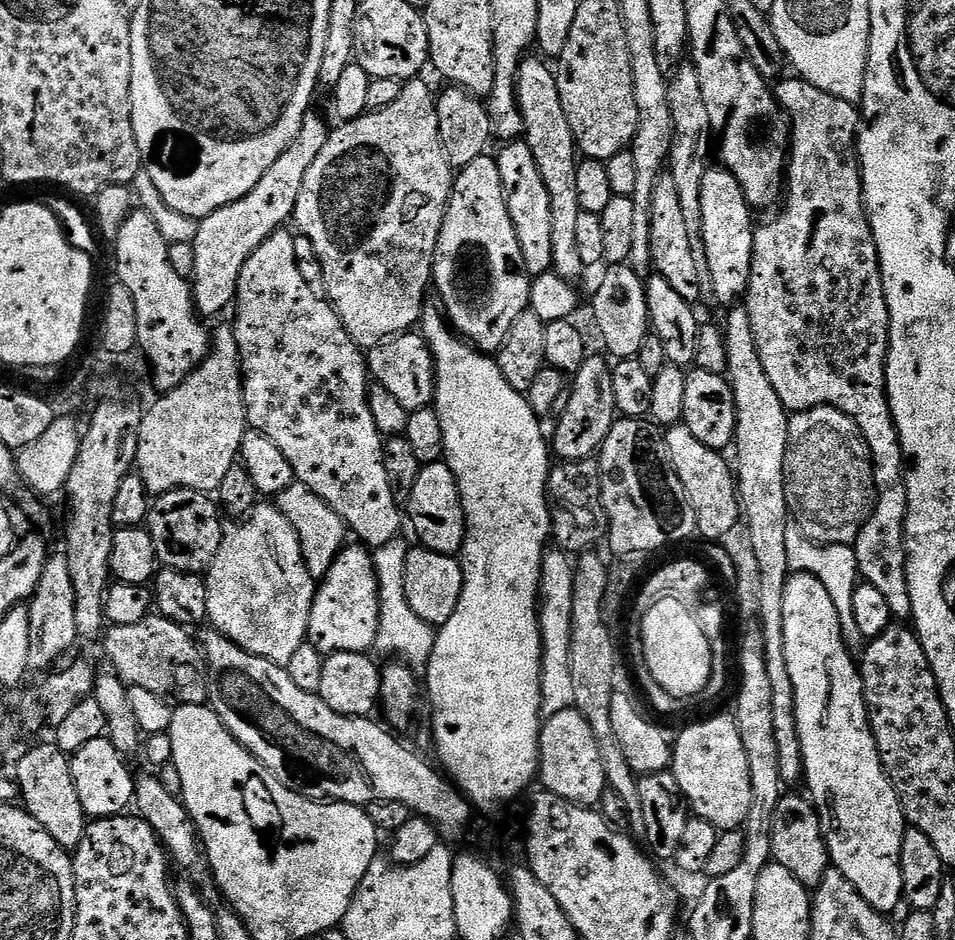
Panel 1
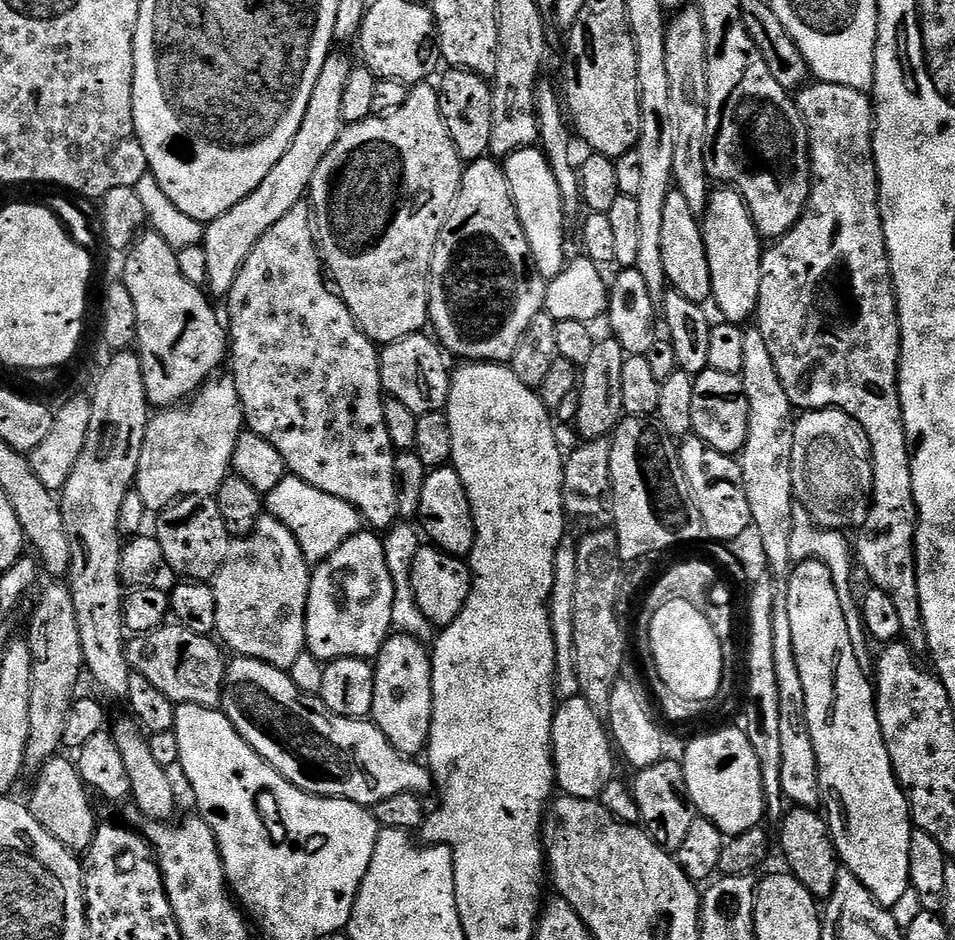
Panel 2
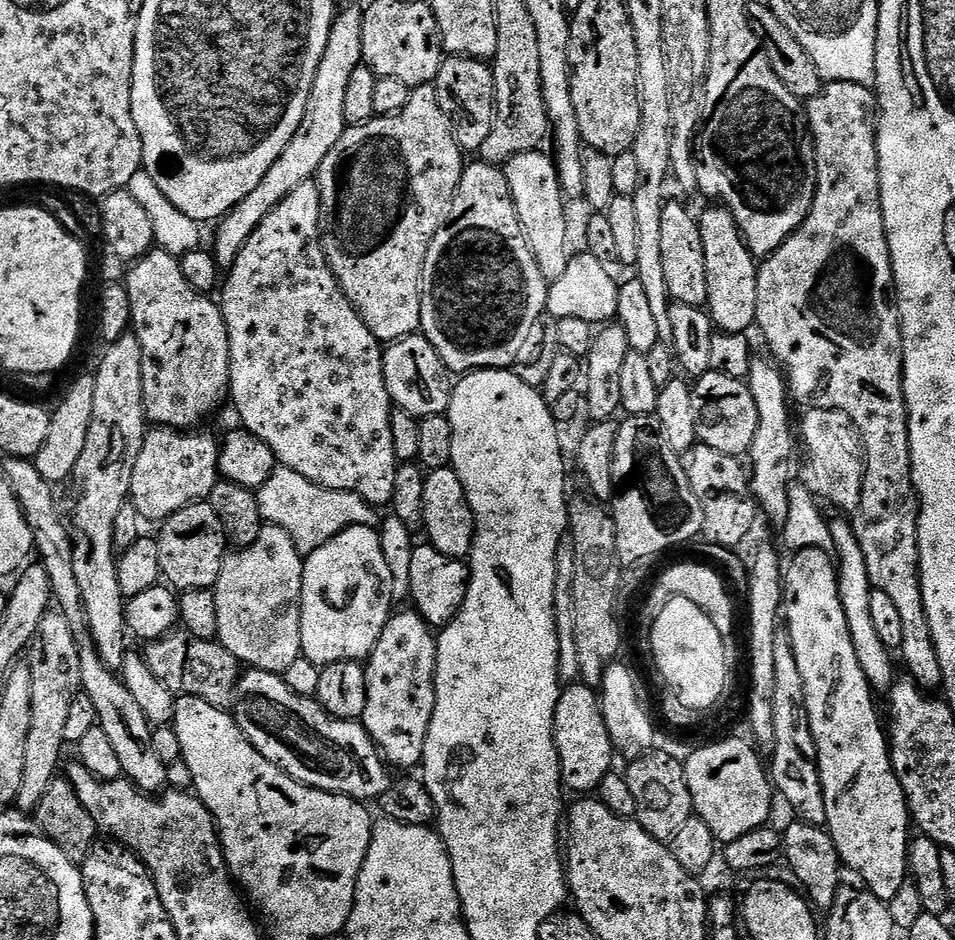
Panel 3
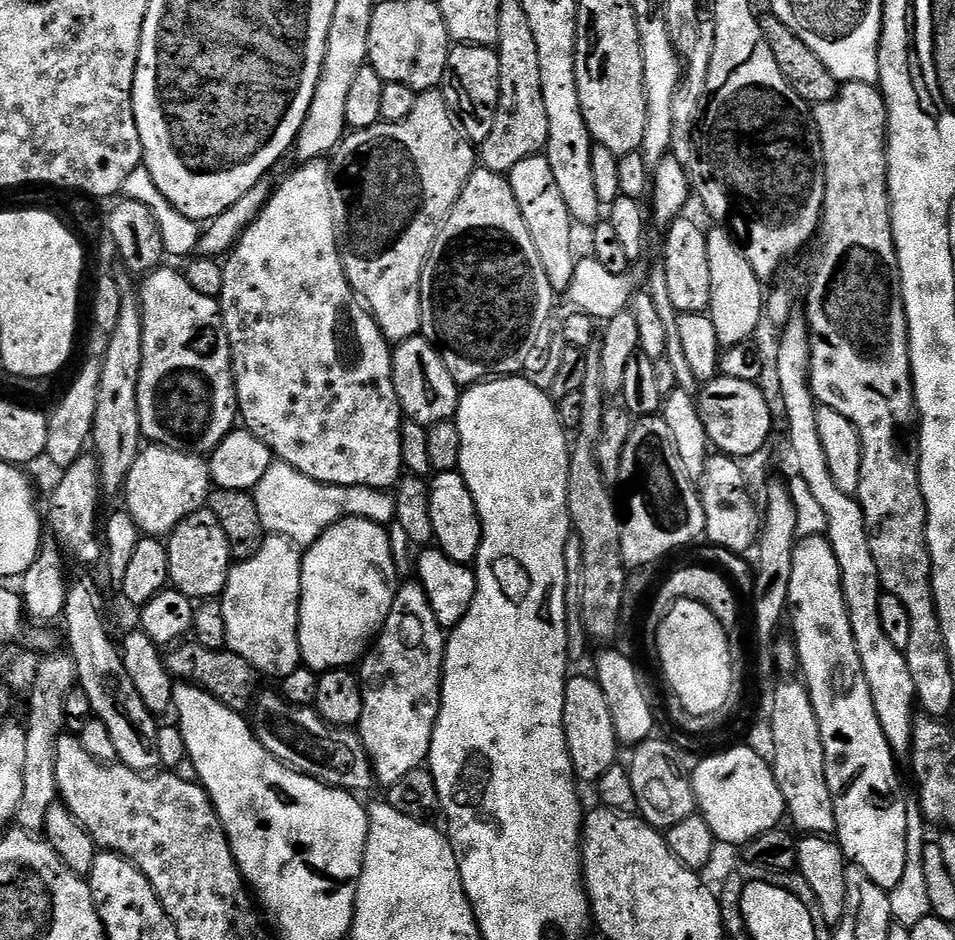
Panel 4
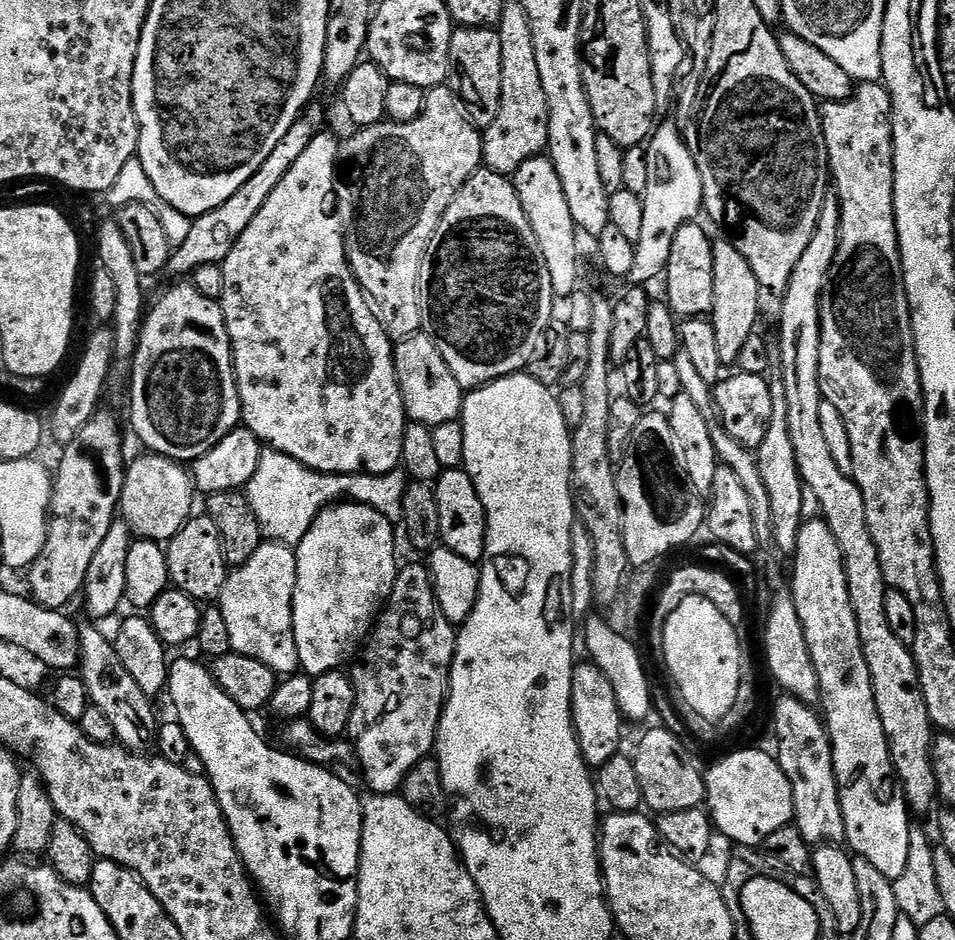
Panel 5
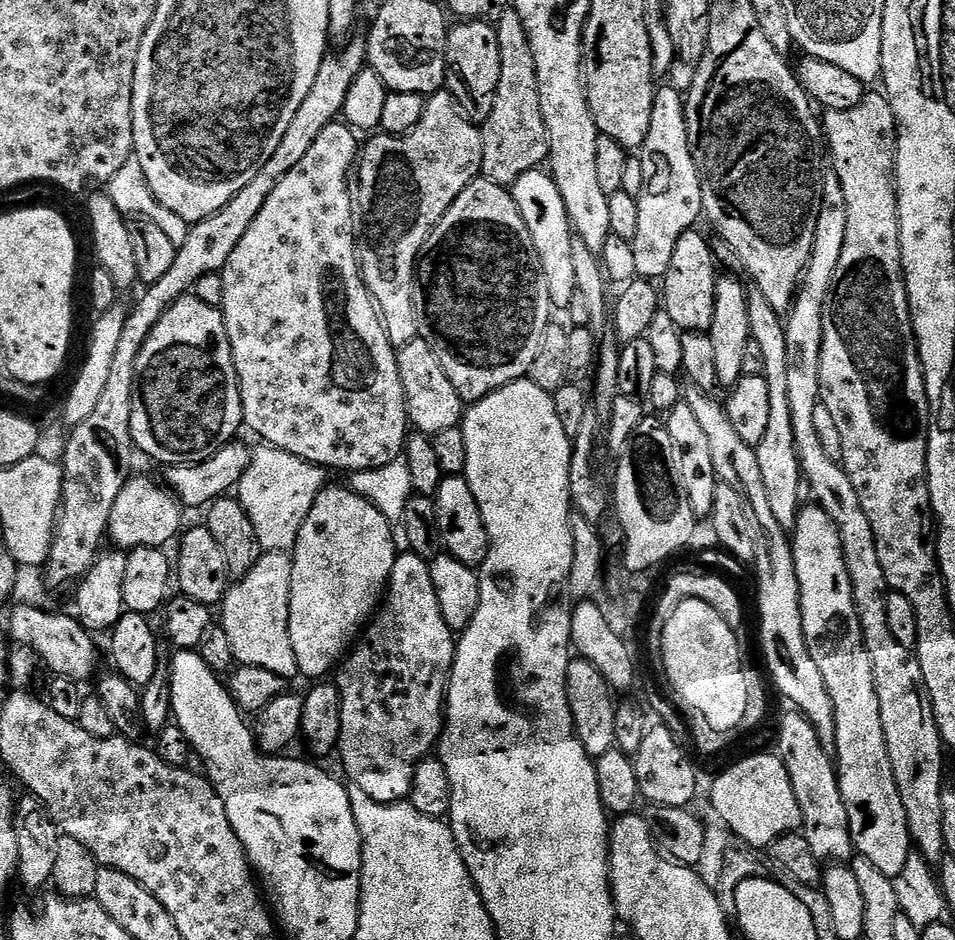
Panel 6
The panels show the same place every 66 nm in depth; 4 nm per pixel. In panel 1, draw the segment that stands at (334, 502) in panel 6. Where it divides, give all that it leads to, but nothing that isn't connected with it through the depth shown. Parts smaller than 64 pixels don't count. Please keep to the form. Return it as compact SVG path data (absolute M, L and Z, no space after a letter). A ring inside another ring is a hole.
M345 547L336 557L324 579L319 581L316 589L316 601L312 604L311 620L308 623L308 640L319 652L368 652L377 647L380 634L382 605L380 599L379 578L376 576L373 553L367 547Z

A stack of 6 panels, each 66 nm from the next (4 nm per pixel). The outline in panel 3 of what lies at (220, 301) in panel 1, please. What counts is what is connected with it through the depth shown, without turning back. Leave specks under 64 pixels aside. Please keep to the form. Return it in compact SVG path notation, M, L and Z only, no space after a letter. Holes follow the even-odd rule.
M358 7L337 11L336 19L332 22L330 38L326 38L326 50L322 54L322 62L318 62L318 70L314 74L314 82L310 86L310 98L306 98L306 110L302 114L302 122L298 122L298 130L294 130L294 138L282 150L278 162L270 166L266 178L242 198L228 215L219 221L220 229L216 232L216 248L214 255L221 269L232 267L234 258L238 258L240 248L254 234L254 230L276 206L298 186L309 183L319 173L322 162L334 146L338 146L338 138L342 138L346 122L345 99L346 89L353 76L364 64L362 54L362 26L364 25L363 11Z

